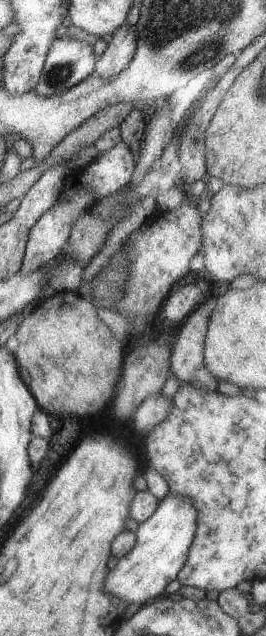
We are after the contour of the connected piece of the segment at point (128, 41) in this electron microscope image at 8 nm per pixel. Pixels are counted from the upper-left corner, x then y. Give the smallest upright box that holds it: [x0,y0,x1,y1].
[94,24,137,83]

